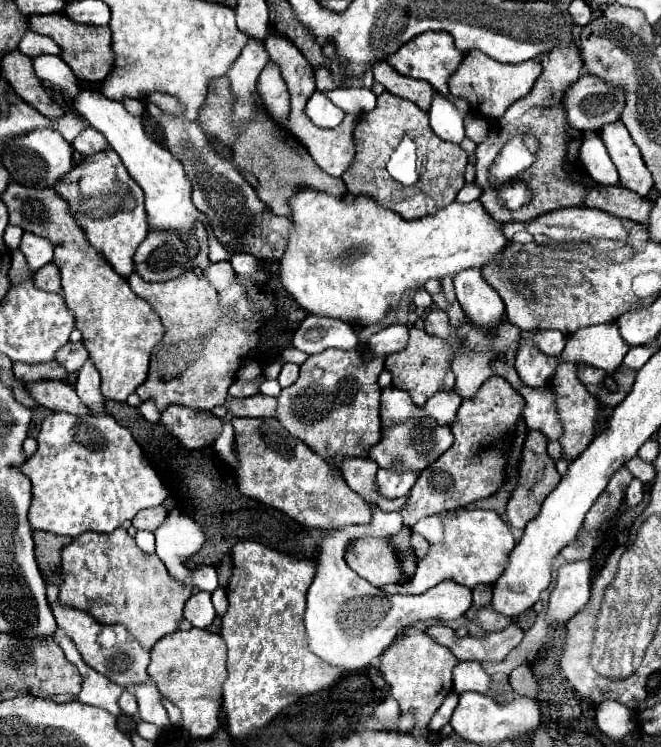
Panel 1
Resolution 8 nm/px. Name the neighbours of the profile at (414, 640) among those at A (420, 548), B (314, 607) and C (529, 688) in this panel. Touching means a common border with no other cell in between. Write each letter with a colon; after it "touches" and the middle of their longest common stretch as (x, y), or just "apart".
A: apart
B: touches (396, 637)
C: apart

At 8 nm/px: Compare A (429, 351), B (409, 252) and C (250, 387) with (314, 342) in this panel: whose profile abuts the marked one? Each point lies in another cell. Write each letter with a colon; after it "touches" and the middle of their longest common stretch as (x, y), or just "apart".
A: apart
B: touches (333, 318)
C: apart

